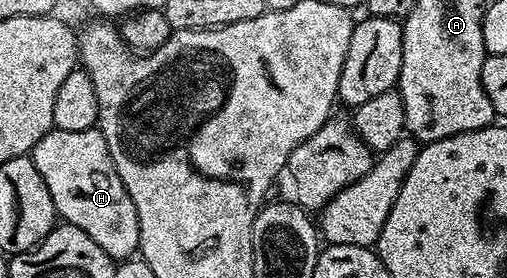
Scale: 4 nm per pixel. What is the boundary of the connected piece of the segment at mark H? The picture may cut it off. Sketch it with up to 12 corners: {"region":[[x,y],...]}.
{"region":[[53,128],[33,157],[55,213],[113,260],[137,208],[99,129]]}

